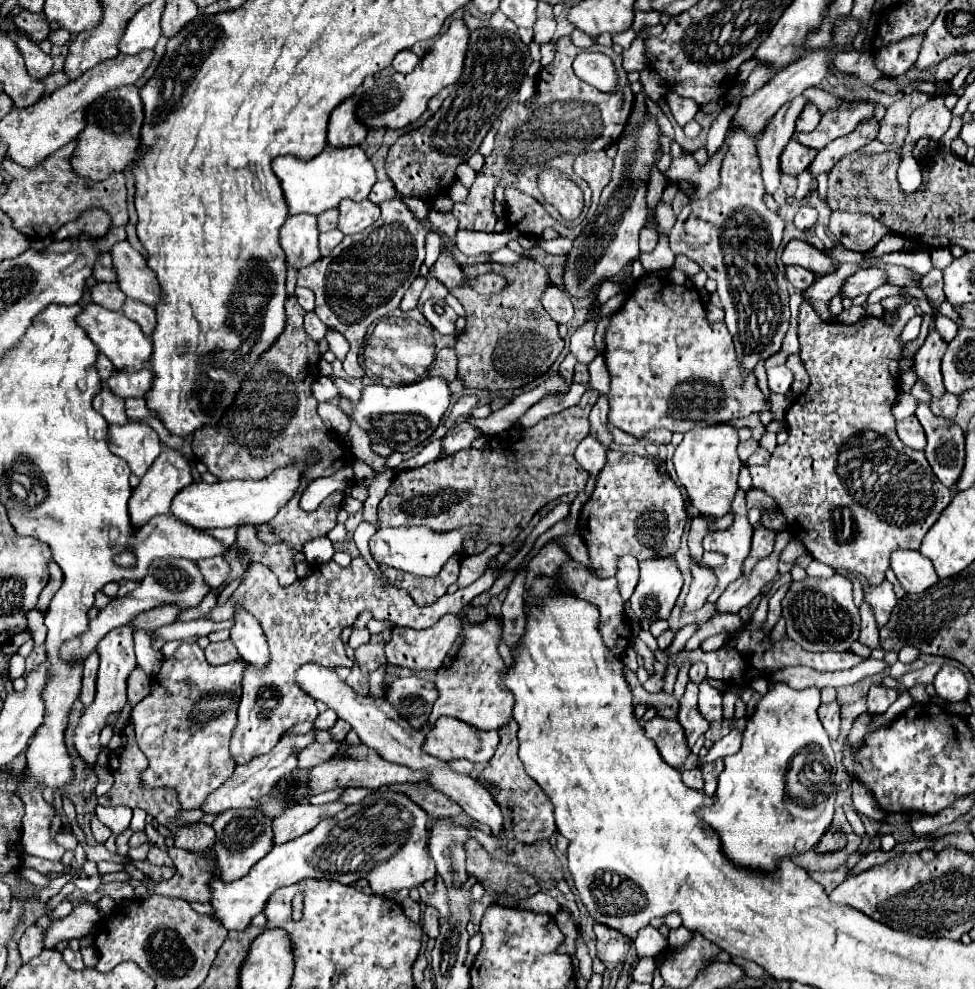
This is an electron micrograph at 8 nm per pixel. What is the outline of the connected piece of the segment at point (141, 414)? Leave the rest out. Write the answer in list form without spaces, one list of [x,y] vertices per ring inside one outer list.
[[[128,397],[126,399],[126,415],[132,419],[144,419],[144,417],[152,417],[154,413],[148,411],[146,401],[142,397]]]

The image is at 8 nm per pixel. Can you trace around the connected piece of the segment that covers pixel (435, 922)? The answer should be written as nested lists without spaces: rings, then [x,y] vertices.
[[[424,909],[422,921],[424,921],[424,935],[430,939],[436,939],[440,935],[440,913],[438,913],[438,909]]]

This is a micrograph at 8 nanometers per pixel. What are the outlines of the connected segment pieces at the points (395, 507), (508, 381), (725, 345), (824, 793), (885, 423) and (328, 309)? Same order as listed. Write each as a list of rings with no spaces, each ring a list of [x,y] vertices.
[[[586,389],[578,407],[548,415],[534,427],[510,428],[501,436],[491,437],[480,449],[462,449],[456,455],[436,459],[418,469],[398,471],[378,505],[380,527],[426,525],[434,531],[450,531],[468,523],[480,523],[484,527],[484,543],[480,547],[468,543],[468,555],[484,551],[490,543],[512,543],[546,503],[584,489],[588,475],[576,463],[574,449],[590,435],[588,415],[598,395],[596,389]]]
[[[520,259],[514,265],[502,263],[476,263],[460,265],[466,279],[474,279],[484,273],[498,273],[508,281],[508,287],[492,297],[478,295],[468,285],[456,287],[450,293],[466,309],[466,327],[456,337],[458,377],[464,381],[466,391],[514,391],[522,385],[536,381],[544,375],[564,349],[564,341],[558,335],[558,323],[544,311],[540,297],[550,283],[548,269],[534,259]]]
[[[674,267],[644,273],[634,283],[620,311],[610,317],[604,341],[604,359],[612,379],[608,397],[608,421],[634,437],[642,437],[650,429],[670,429],[672,433],[686,433],[696,427],[726,423],[734,417],[746,417],[750,413],[762,413],[770,409],[756,385],[756,377],[742,377],[732,347],[732,335],[724,327],[724,321],[710,323],[706,319],[702,295],[694,287],[692,279]]]
[[[776,683],[760,701],[754,715],[748,719],[742,749],[726,757],[726,767],[718,777],[714,803],[700,807],[696,815],[718,833],[722,853],[736,867],[752,871],[776,871],[778,861],[810,851],[832,823],[838,783],[834,781],[836,761],[830,739],[818,719],[820,691],[810,687],[804,691],[790,689],[786,683]]]
[[[808,303],[800,305],[798,341],[800,359],[810,375],[806,393],[796,397],[786,413],[788,439],[778,445],[764,467],[752,467],[752,485],[764,489],[776,499],[780,511],[788,519],[788,527],[800,539],[808,553],[832,567],[860,573],[870,585],[880,585],[890,567],[890,555],[896,549],[920,549],[928,529],[952,501],[952,491],[944,487],[928,465],[924,451],[914,451],[900,443],[894,429],[892,403],[898,397],[898,361],[904,353],[898,335],[912,319],[914,307],[902,305],[894,323],[884,323],[882,317],[864,317],[852,325],[840,321],[822,321]]]
[[[402,197],[380,203],[380,209],[382,215],[372,227],[344,237],[330,255],[320,257],[316,263],[298,271],[298,285],[312,289],[316,295],[316,315],[320,321],[326,323],[326,327],[340,331],[350,341],[350,351],[344,359],[344,371],[358,379],[364,377],[358,353],[364,345],[366,331],[374,321],[398,309],[402,295],[418,277],[422,267],[426,235],[430,231],[448,233],[448,255],[452,255],[456,247],[454,235],[458,231],[458,219],[454,219],[450,211],[442,213],[428,209],[426,221],[418,221],[402,203]]]

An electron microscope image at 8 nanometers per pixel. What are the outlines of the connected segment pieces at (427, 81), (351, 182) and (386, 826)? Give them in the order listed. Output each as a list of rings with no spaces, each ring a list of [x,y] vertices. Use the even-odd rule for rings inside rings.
[[[454,19],[444,35],[440,35],[434,47],[422,57],[416,69],[408,75],[394,73],[392,77],[376,77],[374,89],[360,91],[360,101],[356,107],[356,117],[368,129],[404,129],[406,125],[420,119],[428,109],[428,101],[438,95],[444,87],[454,85],[464,69],[464,55],[468,47],[468,29],[462,19]]]
[[[326,147],[310,163],[304,163],[302,159],[296,159],[292,155],[284,155],[274,159],[272,169],[282,183],[290,215],[296,213],[320,215],[326,209],[338,207],[338,203],[346,197],[350,197],[352,201],[364,201],[368,199],[370,189],[376,183],[376,169],[362,151],[362,147],[346,147],[346,149]]]
[[[372,791],[362,803],[346,807],[334,819],[324,819],[324,823],[310,833],[272,847],[272,851],[242,879],[232,883],[224,883],[218,877],[212,879],[210,905],[214,911],[210,917],[228,931],[244,931],[252,917],[264,911],[276,889],[294,885],[306,877],[326,877],[344,885],[352,885],[356,879],[366,877],[372,891],[384,895],[388,891],[416,889],[434,875],[436,867],[428,853],[428,815],[424,815],[424,811],[420,811],[420,807],[416,807],[406,795]],[[352,855],[364,855],[354,873]]]

